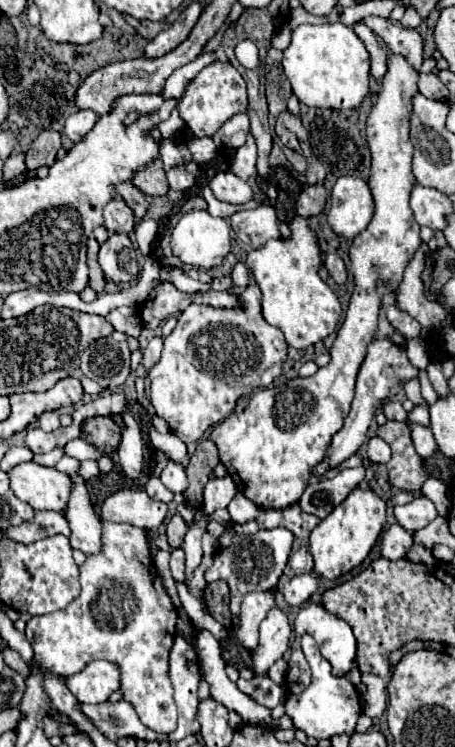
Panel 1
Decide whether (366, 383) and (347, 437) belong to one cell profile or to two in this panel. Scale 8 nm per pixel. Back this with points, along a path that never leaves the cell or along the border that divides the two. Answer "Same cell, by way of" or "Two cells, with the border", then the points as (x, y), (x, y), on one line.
Same cell, by way of (362, 410)

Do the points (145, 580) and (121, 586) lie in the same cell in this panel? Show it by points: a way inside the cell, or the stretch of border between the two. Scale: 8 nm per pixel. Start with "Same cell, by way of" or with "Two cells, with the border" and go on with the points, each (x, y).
Same cell, by way of (132, 576)

